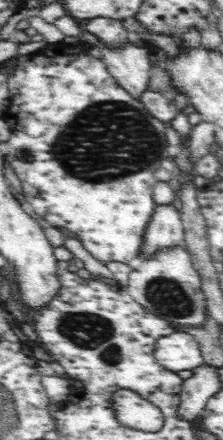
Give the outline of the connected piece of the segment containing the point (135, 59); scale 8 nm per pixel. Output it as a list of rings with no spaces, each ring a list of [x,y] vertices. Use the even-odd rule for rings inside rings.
[[[88,31],[80,34],[88,43],[85,47],[98,47],[102,60],[116,83],[124,88],[132,98],[140,100],[140,94],[148,90],[150,82],[150,63],[147,46],[139,47],[130,42],[124,46],[103,46],[96,36]]]

